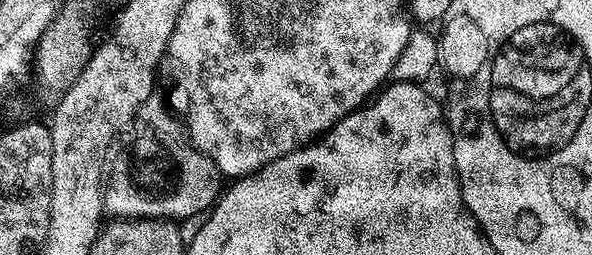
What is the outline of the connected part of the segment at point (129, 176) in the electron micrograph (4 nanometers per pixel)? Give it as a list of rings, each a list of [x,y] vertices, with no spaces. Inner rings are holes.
[[[151,99],[138,109],[133,126],[138,161],[118,157],[109,162],[108,176],[104,181],[104,209],[111,218],[194,217],[197,213],[205,214],[223,192],[224,178],[216,163],[195,147],[179,118],[163,105],[158,99]]]

